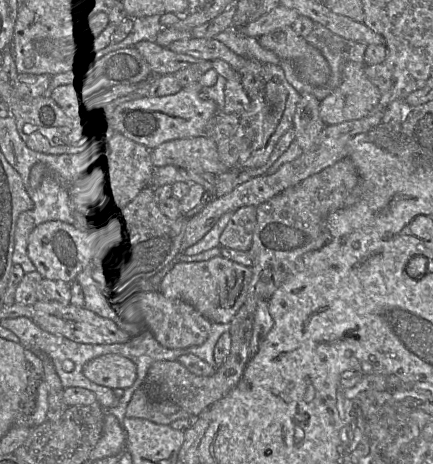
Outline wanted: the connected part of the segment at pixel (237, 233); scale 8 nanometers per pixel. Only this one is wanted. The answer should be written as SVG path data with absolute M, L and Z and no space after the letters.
M244 206L236 210L222 232L221 247L248 251L252 245L253 233L257 223L257 207Z

